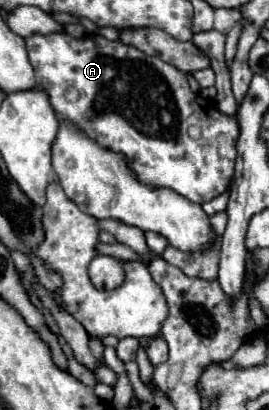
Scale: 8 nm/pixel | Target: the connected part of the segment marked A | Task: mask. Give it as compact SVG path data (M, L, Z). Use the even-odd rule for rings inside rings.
M66 32L32 34L26 38L26 48L36 72L36 84L48 94L58 118L72 120L100 146L124 154L140 182L170 188L196 204L204 204L230 188L234 178L238 118L222 114L216 107L206 109L206 102L190 90L184 72L166 64L158 56L148 56L134 46L94 34L84 38L74 38Z

